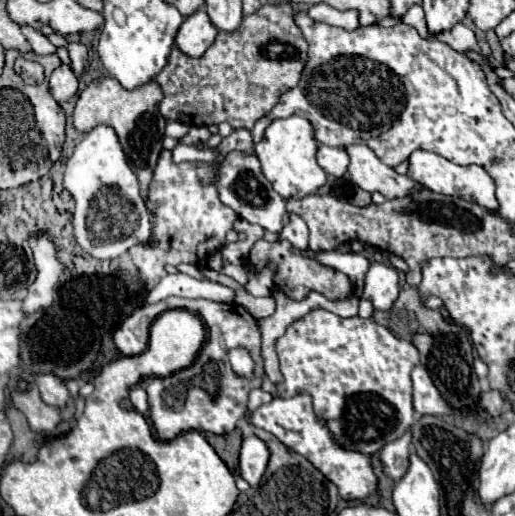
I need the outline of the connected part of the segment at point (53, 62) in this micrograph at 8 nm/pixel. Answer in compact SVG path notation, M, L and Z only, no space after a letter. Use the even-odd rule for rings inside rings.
M51 54L51 56L39 56L37 60L39 60L39 64L41 64L43 70L45 70L45 78L49 78L51 72L61 64L61 60L57 58L57 54Z

